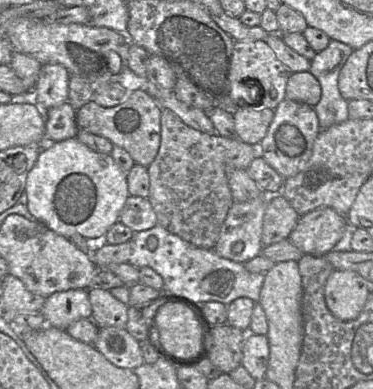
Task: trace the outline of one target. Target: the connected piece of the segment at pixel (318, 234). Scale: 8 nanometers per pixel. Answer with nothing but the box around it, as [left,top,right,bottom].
[287,207,349,256]

